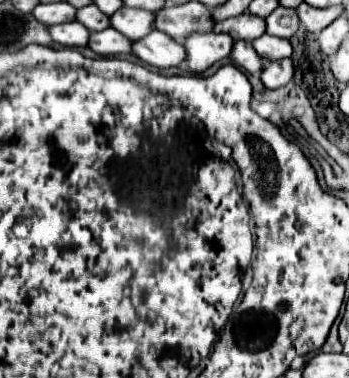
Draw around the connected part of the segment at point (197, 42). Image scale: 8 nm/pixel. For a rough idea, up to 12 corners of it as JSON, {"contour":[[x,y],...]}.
{"contour":[[195,32],[183,40],[185,66],[201,74],[231,54],[229,34]]}

